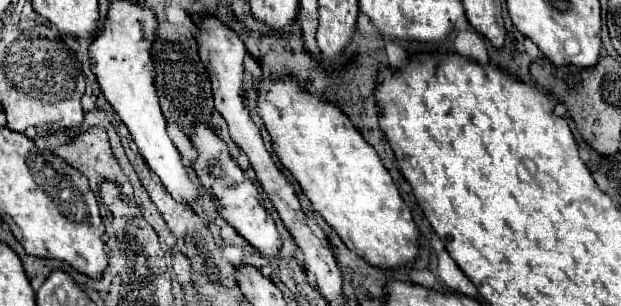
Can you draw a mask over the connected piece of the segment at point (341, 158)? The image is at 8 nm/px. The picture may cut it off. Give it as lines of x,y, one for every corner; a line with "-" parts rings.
286,76
280,80
260,78
256,80
258,106
256,112
262,118
270,138
272,148
284,168
292,172
298,180
304,196
312,202
314,210
322,214
322,218
336,230
342,242
362,256
372,266
380,268
396,268
400,262
410,262
418,254
418,228
412,220
412,214
404,200
398,194
392,176
380,162
376,150
362,138
362,134
352,126
348,116
330,102
324,102
312,94
308,94
294,78

